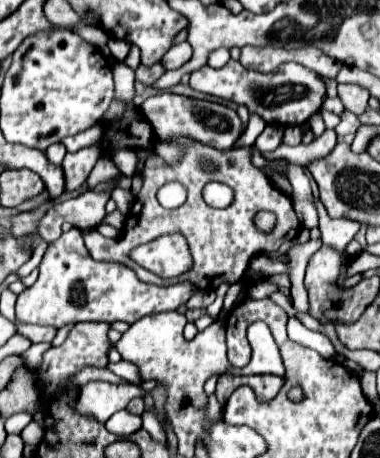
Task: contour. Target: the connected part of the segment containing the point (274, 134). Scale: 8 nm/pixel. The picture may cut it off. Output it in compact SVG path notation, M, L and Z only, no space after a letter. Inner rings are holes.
M267 125L265 131L257 137L255 145L259 147L261 153L273 151L281 143L281 137L283 137L283 127L281 125Z

